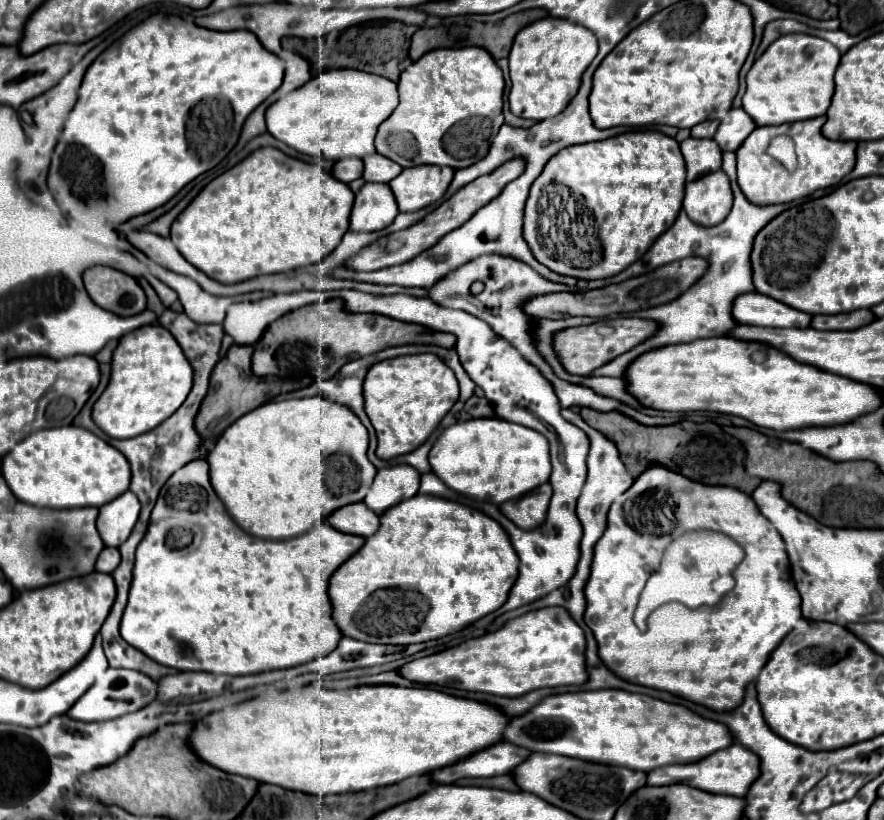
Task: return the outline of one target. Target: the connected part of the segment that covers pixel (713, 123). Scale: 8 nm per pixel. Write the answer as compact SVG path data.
M708 120L708 122L700 122L692 128L692 136L694 138L712 138L716 134L716 128L718 128L718 120Z

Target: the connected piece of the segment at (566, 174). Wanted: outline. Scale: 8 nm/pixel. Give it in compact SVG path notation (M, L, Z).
M656 130L624 132L608 140L560 150L534 180L524 210L524 240L546 268L582 280L610 278L638 260L676 220L686 186L680 144Z

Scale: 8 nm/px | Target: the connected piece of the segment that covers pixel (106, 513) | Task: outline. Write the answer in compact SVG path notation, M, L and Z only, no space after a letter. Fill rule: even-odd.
M128 490L116 500L104 504L98 514L98 532L106 546L120 546L130 536L140 514L138 498Z

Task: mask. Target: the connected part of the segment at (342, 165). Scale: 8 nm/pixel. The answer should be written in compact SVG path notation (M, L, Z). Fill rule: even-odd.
M342 158L342 160L338 160L338 162L334 164L332 174L334 174L340 182L346 182L346 184L348 184L348 182L360 178L360 176L362 176L362 170L364 170L364 166L362 166L362 160L360 160L360 158Z

